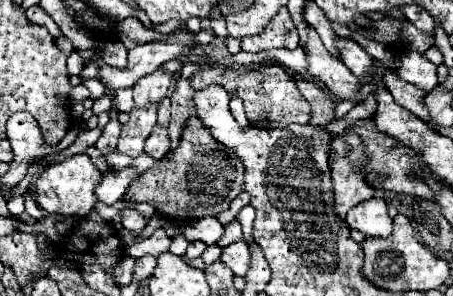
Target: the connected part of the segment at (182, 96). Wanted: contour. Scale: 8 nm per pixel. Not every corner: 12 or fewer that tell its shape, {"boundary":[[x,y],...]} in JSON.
{"boundary":[[187,62],[171,98],[171,148],[179,144],[183,124],[195,116],[189,77],[197,65]]}

